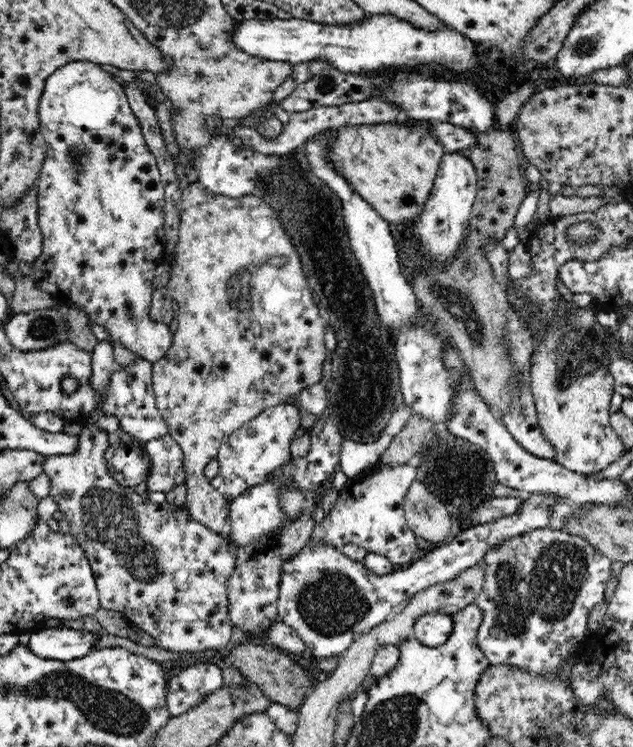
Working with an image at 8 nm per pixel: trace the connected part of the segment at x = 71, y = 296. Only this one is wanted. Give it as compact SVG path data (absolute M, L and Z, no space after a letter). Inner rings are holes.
M74 61L60 68L57 68L46 80L39 100L38 116L40 121L40 130L46 143L46 159L39 172L39 178L36 182L38 191L38 224L42 229L43 248L42 254L31 263L31 272L29 277L38 287L60 302L75 304L84 311L92 322L94 327L104 327L109 334L109 340L115 344L123 346L130 352L135 352L139 358L145 359L150 363L157 362L164 357L166 351L172 344L173 328L170 324L154 321L150 318L149 310L151 308L151 298L154 292L153 282L155 268L158 266L161 257L165 253L164 245L167 242L165 237L164 207L165 190L161 179L156 158L148 148L144 135L142 134L139 120L131 109L124 87L122 84L114 81L112 75L104 71L100 64L94 64L90 61Z

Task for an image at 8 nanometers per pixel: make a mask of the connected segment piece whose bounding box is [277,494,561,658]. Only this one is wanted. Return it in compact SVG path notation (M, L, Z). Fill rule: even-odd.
M554 495L526 496L525 504L514 514L484 524L470 525L452 540L418 555L406 569L397 567L382 576L368 570L363 562L348 558L338 548L329 544L315 546L308 541L296 555L282 564L278 616L300 635L314 656L338 656L353 644L358 635L388 620L390 614L416 592L456 578L460 572L482 562L484 555L503 540L535 528L548 527L549 510L560 501Z

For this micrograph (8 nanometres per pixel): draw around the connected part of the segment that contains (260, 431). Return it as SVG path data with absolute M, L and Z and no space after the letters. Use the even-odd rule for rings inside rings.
M280 404L260 412L245 427L226 438L215 459L219 464L219 474L226 485L223 496L228 506L248 488L268 480L284 462L293 458L290 438L301 428L301 422L300 410L296 404Z

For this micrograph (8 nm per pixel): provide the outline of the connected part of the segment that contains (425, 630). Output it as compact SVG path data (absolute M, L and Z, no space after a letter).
M442 611L429 612L414 621L413 639L428 647L438 647L448 641L453 626L451 615L444 614Z

